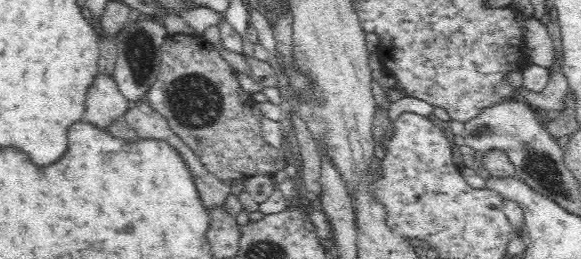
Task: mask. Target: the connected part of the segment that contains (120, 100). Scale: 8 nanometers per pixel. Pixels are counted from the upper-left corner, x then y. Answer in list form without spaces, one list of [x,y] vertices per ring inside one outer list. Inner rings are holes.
[[[108,75],[96,76],[88,88],[85,98],[83,118],[98,130],[107,130],[132,106],[117,91],[114,79]]]

